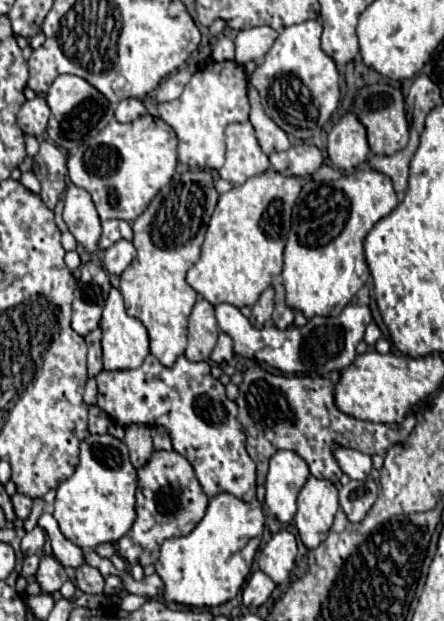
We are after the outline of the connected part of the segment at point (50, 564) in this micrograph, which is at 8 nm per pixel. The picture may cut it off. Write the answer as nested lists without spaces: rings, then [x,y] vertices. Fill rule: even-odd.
[[[43,553],[43,555],[41,555],[41,561],[39,561],[39,571],[37,571],[37,581],[39,581],[41,589],[43,589],[45,593],[59,591],[61,585],[63,585],[67,579],[69,579],[67,569],[65,569],[53,555]]]

